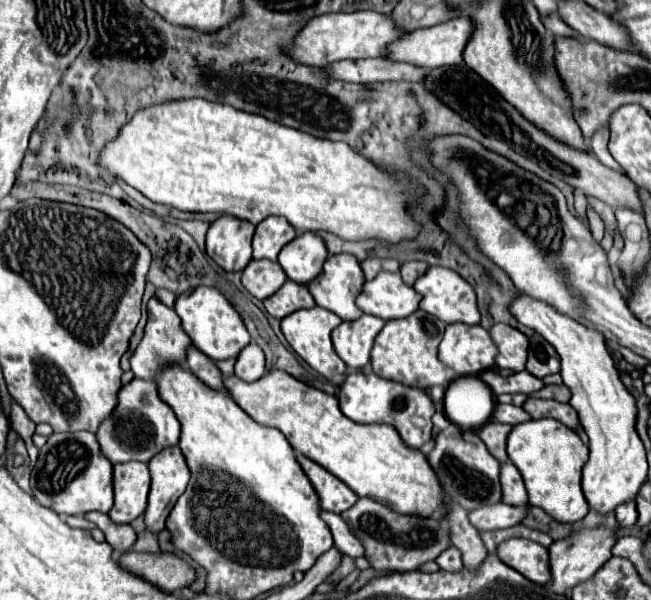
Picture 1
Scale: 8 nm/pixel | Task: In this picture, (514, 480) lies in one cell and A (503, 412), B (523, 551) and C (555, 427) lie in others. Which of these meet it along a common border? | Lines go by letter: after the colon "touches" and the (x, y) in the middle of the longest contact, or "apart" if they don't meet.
A: apart
B: apart
C: touches (521, 478)

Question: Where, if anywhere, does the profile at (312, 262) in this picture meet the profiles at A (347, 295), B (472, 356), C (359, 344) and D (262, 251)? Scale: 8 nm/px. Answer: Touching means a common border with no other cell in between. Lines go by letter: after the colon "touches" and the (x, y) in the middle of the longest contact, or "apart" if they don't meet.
A: touches (320, 272)
B: apart
C: apart
D: touches (284, 246)

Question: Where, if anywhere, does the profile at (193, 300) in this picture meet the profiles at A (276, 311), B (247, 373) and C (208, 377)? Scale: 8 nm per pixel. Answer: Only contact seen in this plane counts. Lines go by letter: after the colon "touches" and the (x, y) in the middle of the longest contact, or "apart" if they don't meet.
A: apart
B: touches (240, 351)
C: touches (203, 353)

